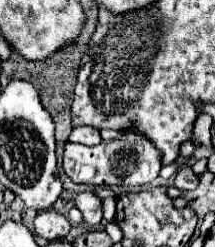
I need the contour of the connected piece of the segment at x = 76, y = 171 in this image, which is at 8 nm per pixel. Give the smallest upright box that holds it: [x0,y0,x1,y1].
[63,130,161,186]

